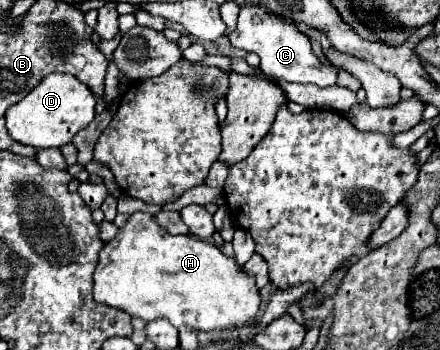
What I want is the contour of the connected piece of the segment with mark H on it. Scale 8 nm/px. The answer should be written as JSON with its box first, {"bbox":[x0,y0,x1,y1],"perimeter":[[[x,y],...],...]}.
{"bbox":[94,211,260,333],"perimeter":[[[136,211],[128,217],[116,237],[98,253],[98,265],[94,269],[94,299],[100,305],[122,309],[132,317],[144,321],[168,319],[174,327],[190,325],[196,333],[220,333],[232,325],[246,325],[258,317],[260,293],[254,277],[240,271],[234,259],[228,259],[216,245],[200,241],[192,235],[172,235],[154,221],[150,213]]]}

